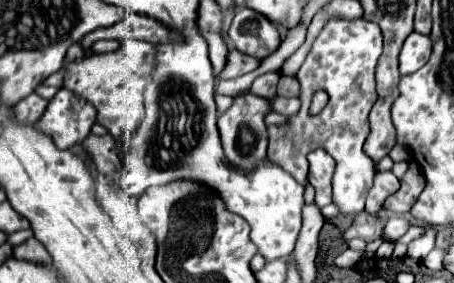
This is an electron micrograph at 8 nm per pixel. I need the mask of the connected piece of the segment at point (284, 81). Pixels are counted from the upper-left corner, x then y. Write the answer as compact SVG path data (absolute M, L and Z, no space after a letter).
M281 77L277 86L277 95L287 98L297 98L300 94L300 86L296 78Z

